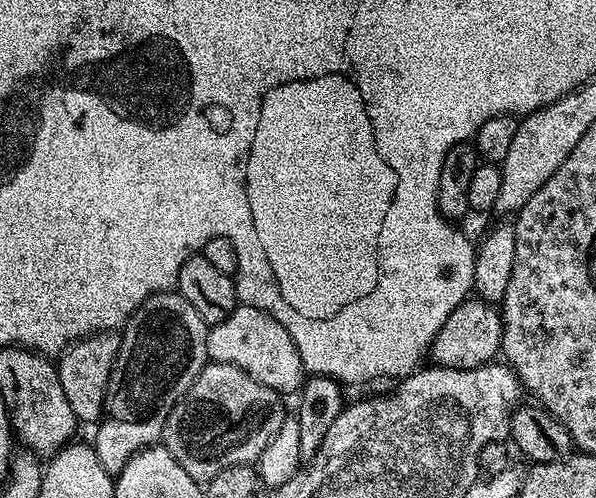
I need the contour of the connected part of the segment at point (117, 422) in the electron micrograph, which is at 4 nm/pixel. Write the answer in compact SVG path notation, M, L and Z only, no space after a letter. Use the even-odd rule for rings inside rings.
M164 292L161 294L147 295L147 299L144 300L144 302L141 302L136 310L131 311L131 316L126 319L124 326L127 327L122 327L121 330L123 336L123 339L121 340L121 348L117 352L117 360L111 369L109 384L107 385L107 391L105 392L105 400L103 401L103 416L94 427L94 430L96 430L95 439L93 439L93 445L95 447L95 451L97 452L97 460L101 460L101 468L105 468L105 472L111 474L112 476L119 474L121 472L121 468L125 468L125 464L135 453L137 453L138 450L143 450L147 446L156 445L156 443L162 439L163 429L167 423L169 412L174 408L176 402L182 398L183 393L191 387L195 377L203 371L203 367L206 366L209 361L207 357L207 331L209 329L209 324L201 316L201 312L197 312L197 308L193 308L193 304L189 304L189 300L182 298L178 292Z

